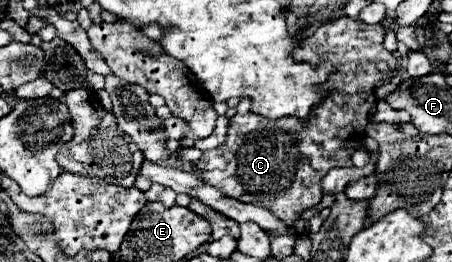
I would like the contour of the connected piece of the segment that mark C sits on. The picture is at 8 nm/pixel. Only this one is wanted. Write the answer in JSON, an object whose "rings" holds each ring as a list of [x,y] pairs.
{"rings":[[[347,16],[331,20],[329,24],[317,28],[317,32],[313,36],[303,40],[303,48],[299,48],[295,52],[295,56],[299,60],[313,64],[313,66],[321,64],[321,62],[335,64],[337,72],[327,80],[325,88],[337,90],[337,92],[331,92],[317,108],[313,108],[309,120],[297,120],[293,116],[279,118],[279,120],[267,120],[267,118],[257,116],[249,110],[249,106],[251,106],[249,100],[241,100],[241,104],[237,106],[237,114],[229,120],[229,134],[227,134],[225,144],[221,144],[221,148],[203,152],[203,156],[197,162],[193,162],[193,168],[201,174],[201,180],[205,180],[207,184],[219,188],[227,196],[233,196],[235,200],[241,200],[247,204],[257,204],[257,206],[271,210],[287,226],[285,234],[275,236],[281,246],[295,244],[295,238],[297,238],[295,222],[301,220],[301,214],[305,210],[309,210],[321,202],[323,176],[335,166],[351,166],[353,164],[351,154],[355,152],[355,146],[363,138],[365,128],[369,124],[371,108],[377,102],[375,90],[371,90],[371,88],[375,88],[377,80],[391,80],[391,74],[383,74],[377,70],[377,62],[385,60],[389,64],[391,72],[397,68],[397,60],[393,58],[393,54],[383,48],[383,38],[385,38],[385,28],[381,24],[369,26],[369,24],[351,20]]]}

